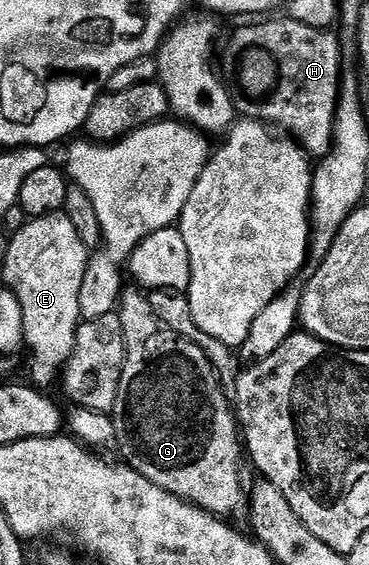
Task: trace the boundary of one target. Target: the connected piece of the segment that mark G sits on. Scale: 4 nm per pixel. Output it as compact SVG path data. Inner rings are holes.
M127 287L122 290L117 304L117 312L121 319L121 331L125 335L125 359L123 360L121 383L119 384L115 408L113 410L113 420L115 423L117 449L123 452L122 460L130 465L132 469L137 470L141 475L145 475L145 479L157 483L157 487L161 487L165 491L177 495L183 501L189 501L191 504L215 514L216 517L224 519L235 519L231 517L246 518L249 513L249 493L245 485L243 489L245 446L241 440L241 430L239 428L237 414L232 402L229 400L228 394L227 397L223 394L223 392L225 392L225 386L219 374L215 372L215 366L212 365L200 345L194 345L192 341L185 339L180 333L175 333L173 330L168 329L167 326L160 321L157 314L153 311L150 296L148 296L142 288L131 288L135 289Z

